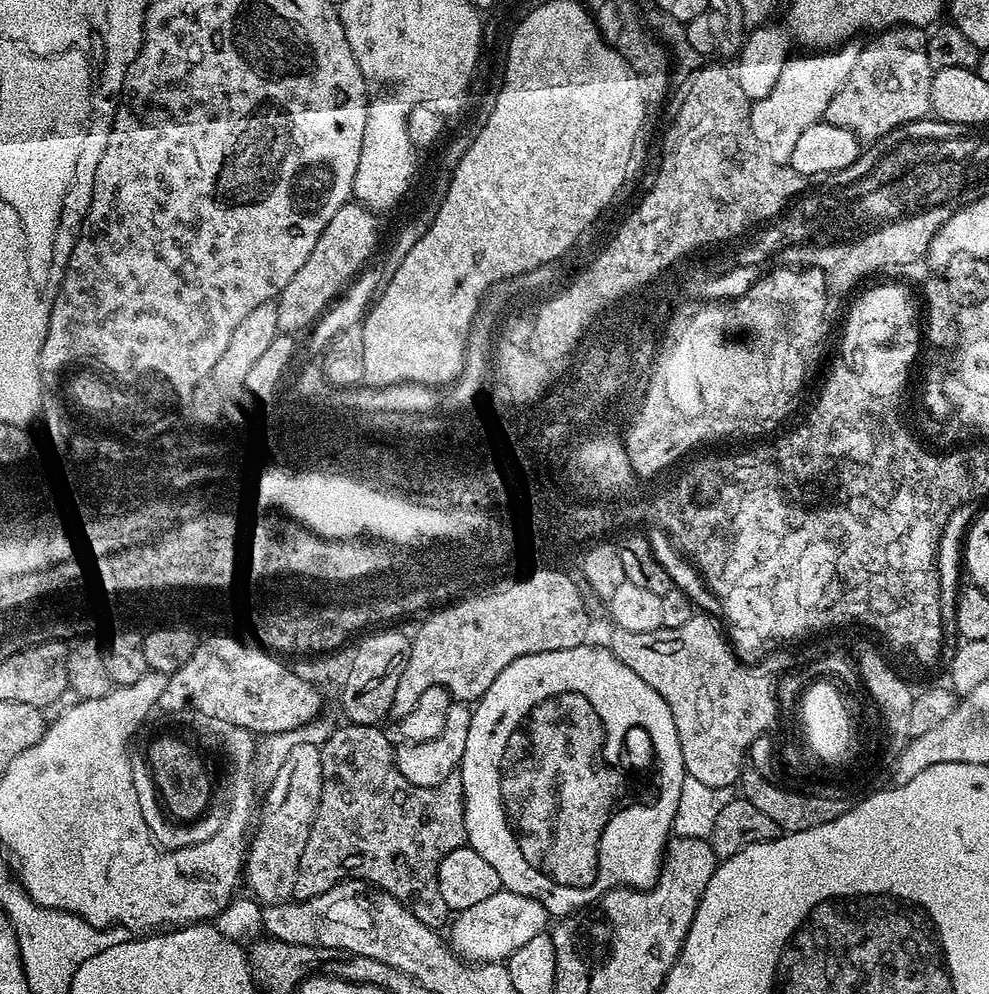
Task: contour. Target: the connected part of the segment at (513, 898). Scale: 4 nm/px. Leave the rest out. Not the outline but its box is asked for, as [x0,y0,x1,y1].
[450,890,550,962]

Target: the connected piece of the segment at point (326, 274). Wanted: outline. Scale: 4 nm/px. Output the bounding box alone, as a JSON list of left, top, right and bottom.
[275,202,380,334]

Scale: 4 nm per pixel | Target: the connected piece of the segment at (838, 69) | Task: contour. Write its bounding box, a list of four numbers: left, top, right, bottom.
[750,42,861,162]

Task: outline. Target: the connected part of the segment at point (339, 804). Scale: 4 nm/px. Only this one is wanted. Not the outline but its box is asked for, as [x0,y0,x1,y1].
[292,724,468,930]

